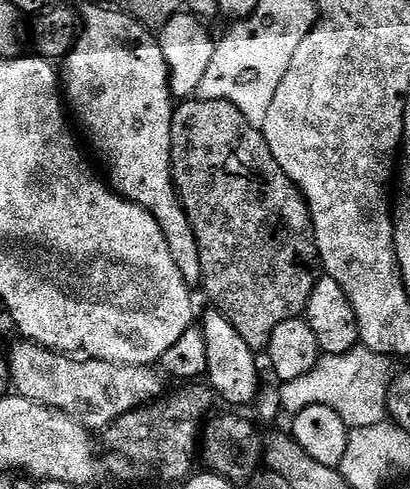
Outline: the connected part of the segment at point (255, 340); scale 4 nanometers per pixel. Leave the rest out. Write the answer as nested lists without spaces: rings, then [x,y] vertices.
[[[192,97],[176,106],[171,122],[171,175],[175,178],[175,191],[189,217],[189,225],[193,225],[193,233],[197,237],[197,249],[201,253],[201,287],[207,290],[213,307],[228,319],[237,332],[241,333],[242,340],[249,345],[251,350],[256,353],[266,352],[269,341],[273,337],[273,329],[277,329],[281,321],[300,318],[306,312],[307,302],[313,293],[317,272],[321,267],[315,240],[315,226],[311,220],[311,210],[307,207],[307,200],[299,192],[297,184],[285,173],[285,169],[277,165],[262,130],[247,120],[245,113],[241,113],[237,105],[224,99]]]

